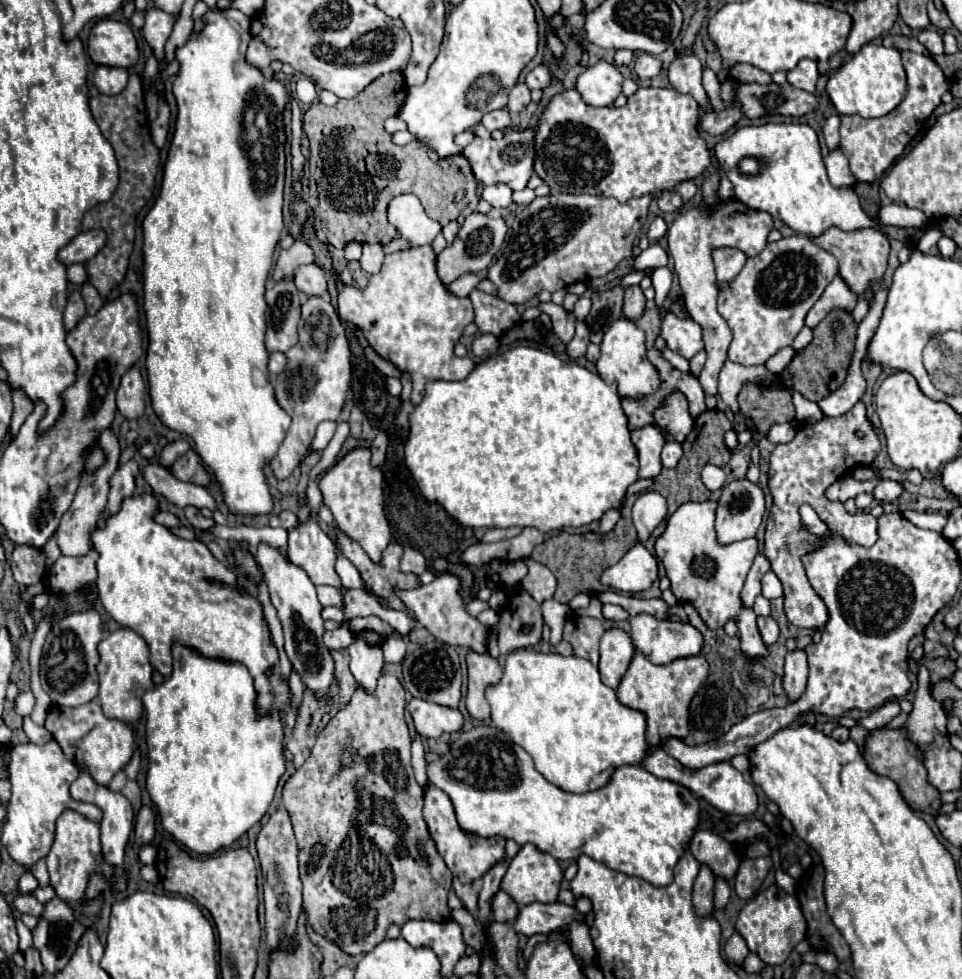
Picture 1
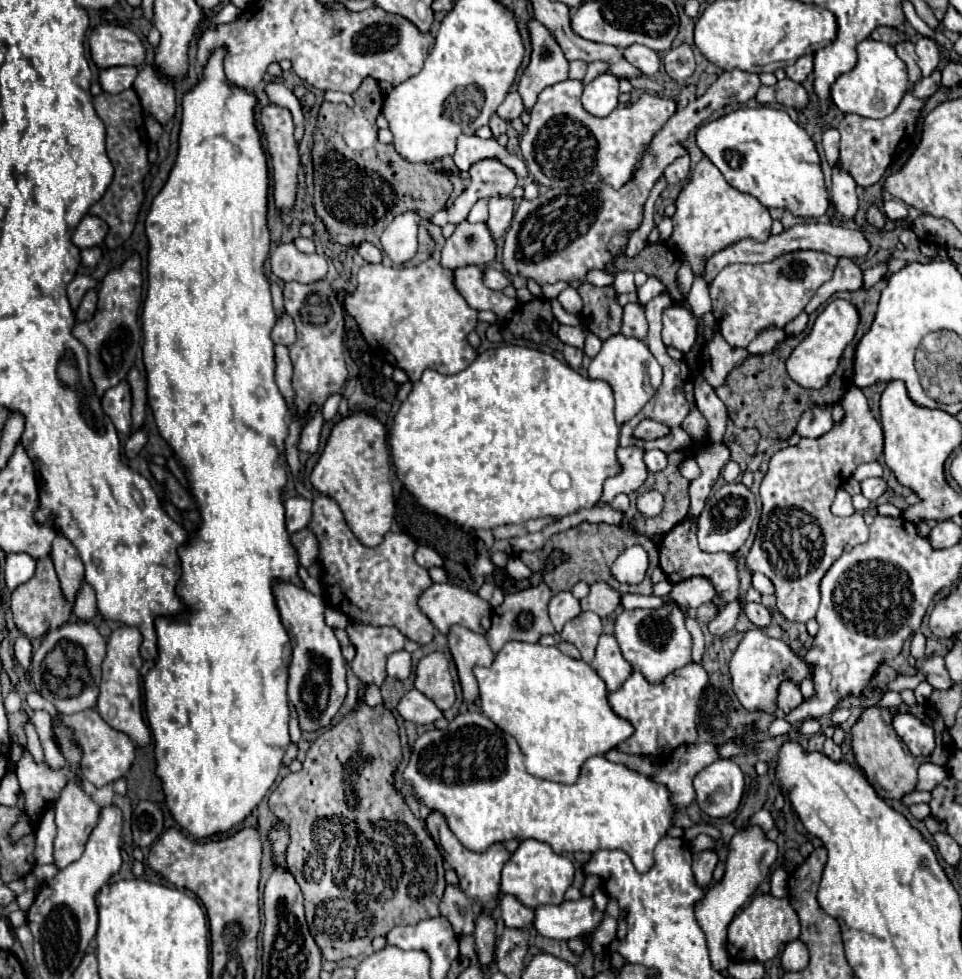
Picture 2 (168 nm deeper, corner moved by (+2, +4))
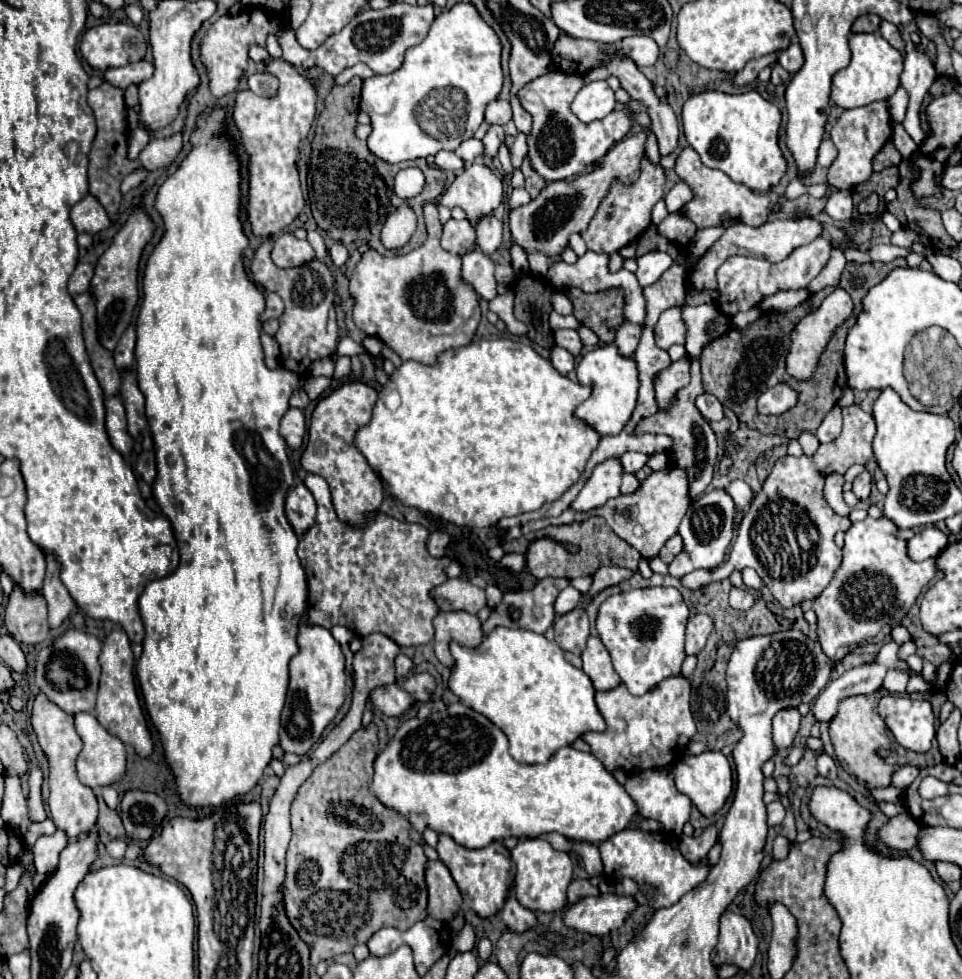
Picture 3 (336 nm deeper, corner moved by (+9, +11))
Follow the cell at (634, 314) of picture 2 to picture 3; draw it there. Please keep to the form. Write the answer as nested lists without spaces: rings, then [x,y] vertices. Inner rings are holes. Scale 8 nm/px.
[[[625,321],[619,331],[617,331],[617,337],[615,337],[615,347],[619,349],[619,353],[623,357],[633,357],[637,345],[639,345],[639,337],[641,337],[641,327],[639,325],[633,325],[629,321]]]

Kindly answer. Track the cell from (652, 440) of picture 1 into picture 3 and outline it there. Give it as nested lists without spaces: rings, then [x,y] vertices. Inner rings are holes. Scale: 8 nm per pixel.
[[[607,459],[605,463],[597,465],[577,499],[571,503],[573,511],[591,511],[597,509],[599,505],[605,505],[609,499],[621,495],[619,485],[621,485],[621,463],[619,459]]]

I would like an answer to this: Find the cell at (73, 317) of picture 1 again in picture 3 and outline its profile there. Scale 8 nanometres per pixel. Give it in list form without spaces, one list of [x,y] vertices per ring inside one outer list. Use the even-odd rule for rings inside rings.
[[[79,263],[69,279],[69,293],[75,297],[79,293],[89,291],[91,285],[91,277],[93,277],[93,265],[89,263]]]

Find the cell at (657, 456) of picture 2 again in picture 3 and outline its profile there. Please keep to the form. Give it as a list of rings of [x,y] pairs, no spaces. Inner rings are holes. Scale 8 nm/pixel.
[[[631,451],[631,453],[623,453],[623,455],[619,457],[619,461],[621,461],[621,465],[623,465],[623,471],[625,471],[625,473],[635,473],[635,471],[639,471],[639,469],[645,465],[647,455]]]

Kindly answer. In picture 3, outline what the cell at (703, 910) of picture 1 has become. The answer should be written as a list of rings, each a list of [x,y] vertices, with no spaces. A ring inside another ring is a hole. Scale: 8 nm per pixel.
[[[711,823],[699,837],[681,835],[679,847],[681,847],[681,853],[687,861],[699,863],[715,843],[717,843],[717,827],[715,827],[715,823]]]

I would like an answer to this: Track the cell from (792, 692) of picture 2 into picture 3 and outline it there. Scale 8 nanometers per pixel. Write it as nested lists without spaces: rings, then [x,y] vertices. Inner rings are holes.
[[[783,709],[773,719],[773,745],[777,751],[793,745],[793,739],[799,731],[801,715],[797,709]]]

